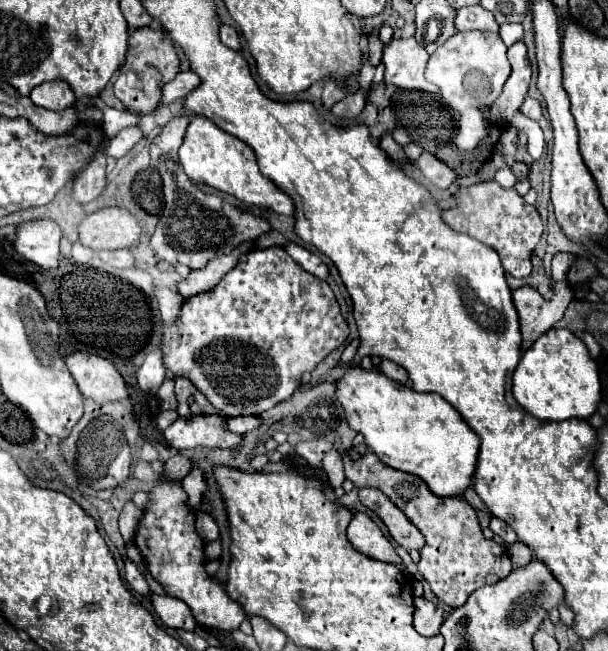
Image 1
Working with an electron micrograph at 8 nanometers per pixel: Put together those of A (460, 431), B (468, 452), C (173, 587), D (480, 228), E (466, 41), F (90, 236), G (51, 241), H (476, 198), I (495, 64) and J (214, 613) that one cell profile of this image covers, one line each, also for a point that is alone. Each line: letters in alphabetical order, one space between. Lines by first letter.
A B
C J
D H
E I
F
G

